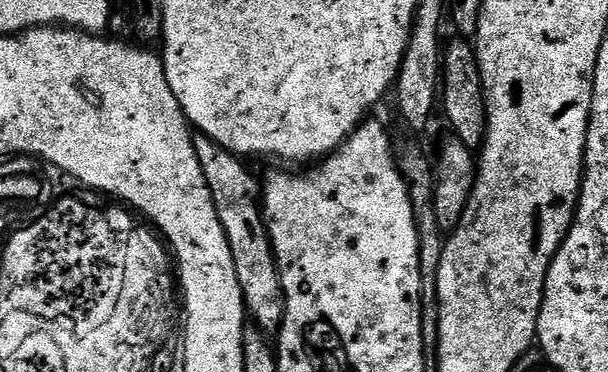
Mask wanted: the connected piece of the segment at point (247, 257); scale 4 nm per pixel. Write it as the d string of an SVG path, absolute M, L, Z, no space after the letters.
M196 134L194 141L197 161L201 161L201 173L205 173L205 181L209 185L209 193L221 221L221 229L225 229L230 252L233 254L234 271L237 273L238 284L241 285L244 306L250 318L251 315L254 318L254 324L264 334L276 334L283 323L284 293L280 285L279 270L276 268L275 253L263 220L260 180L243 165L242 158L207 135Z

